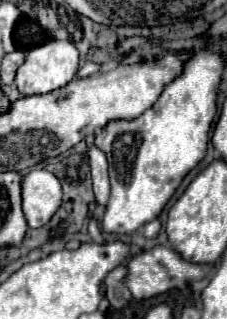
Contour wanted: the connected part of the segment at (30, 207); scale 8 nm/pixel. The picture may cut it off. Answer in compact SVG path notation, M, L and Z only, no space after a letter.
M33 170L23 178L23 212L29 228L49 224L61 206L61 182L47 170Z

